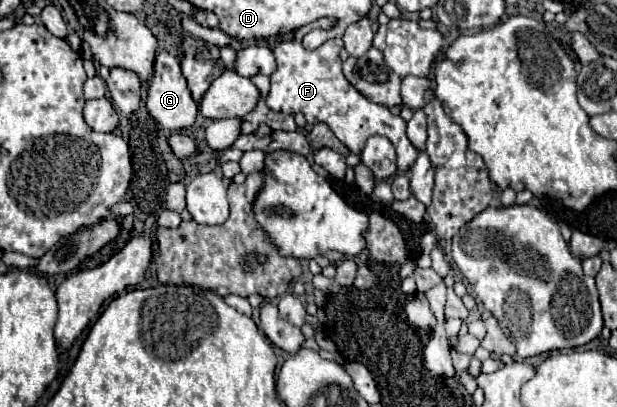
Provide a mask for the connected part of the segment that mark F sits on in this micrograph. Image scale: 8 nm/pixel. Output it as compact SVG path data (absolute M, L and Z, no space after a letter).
M296 39L288 43L278 43L274 47L278 69L270 77L272 89L266 97L266 105L272 111L280 113L306 113L306 121L312 125L318 121L326 123L334 131L334 135L356 155L362 153L368 137L388 137L396 147L398 169L408 171L418 157L418 149L406 137L406 121L400 115L392 115L388 107L372 103L346 81L342 73L340 49L342 39L330 39L314 51L306 51Z

